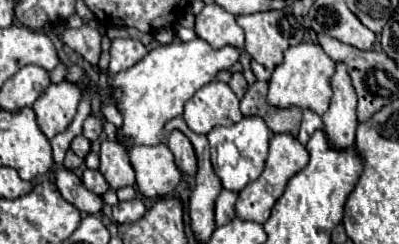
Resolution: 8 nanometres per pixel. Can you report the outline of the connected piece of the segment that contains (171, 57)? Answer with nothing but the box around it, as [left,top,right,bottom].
[109,37,241,149]

